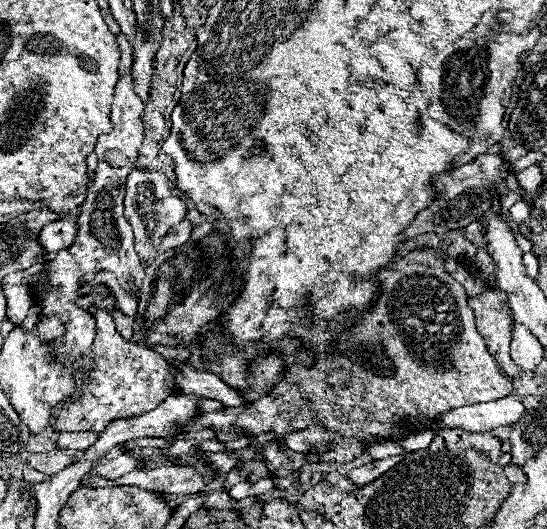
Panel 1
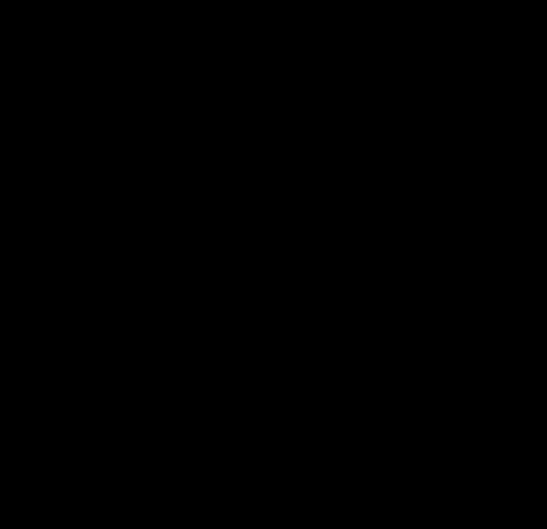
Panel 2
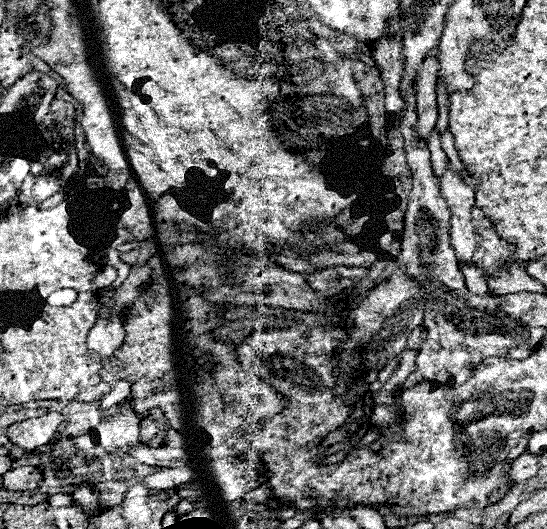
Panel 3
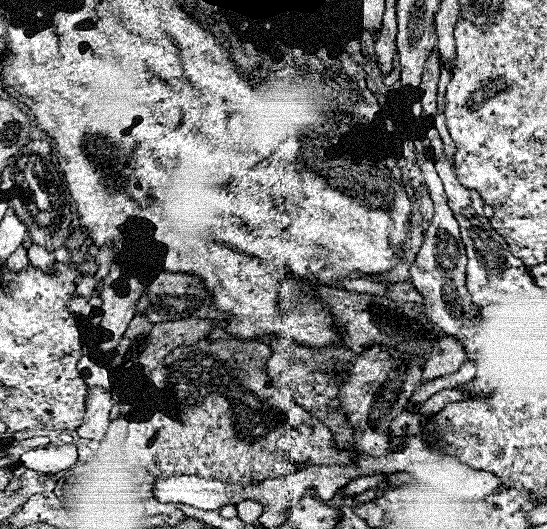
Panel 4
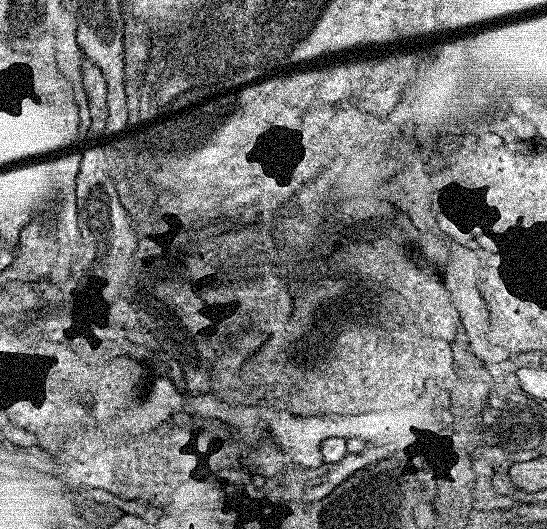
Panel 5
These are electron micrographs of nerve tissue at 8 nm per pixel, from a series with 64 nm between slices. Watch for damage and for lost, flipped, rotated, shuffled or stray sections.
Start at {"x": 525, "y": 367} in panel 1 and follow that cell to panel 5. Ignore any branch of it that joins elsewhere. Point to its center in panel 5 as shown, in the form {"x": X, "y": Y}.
{"x": 471, "y": 307}

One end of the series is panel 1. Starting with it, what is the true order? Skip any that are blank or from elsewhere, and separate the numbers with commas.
1, 4, 5, 3

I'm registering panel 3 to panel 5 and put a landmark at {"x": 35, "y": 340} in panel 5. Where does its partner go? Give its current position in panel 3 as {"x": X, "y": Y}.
{"x": 509, "y": 353}

